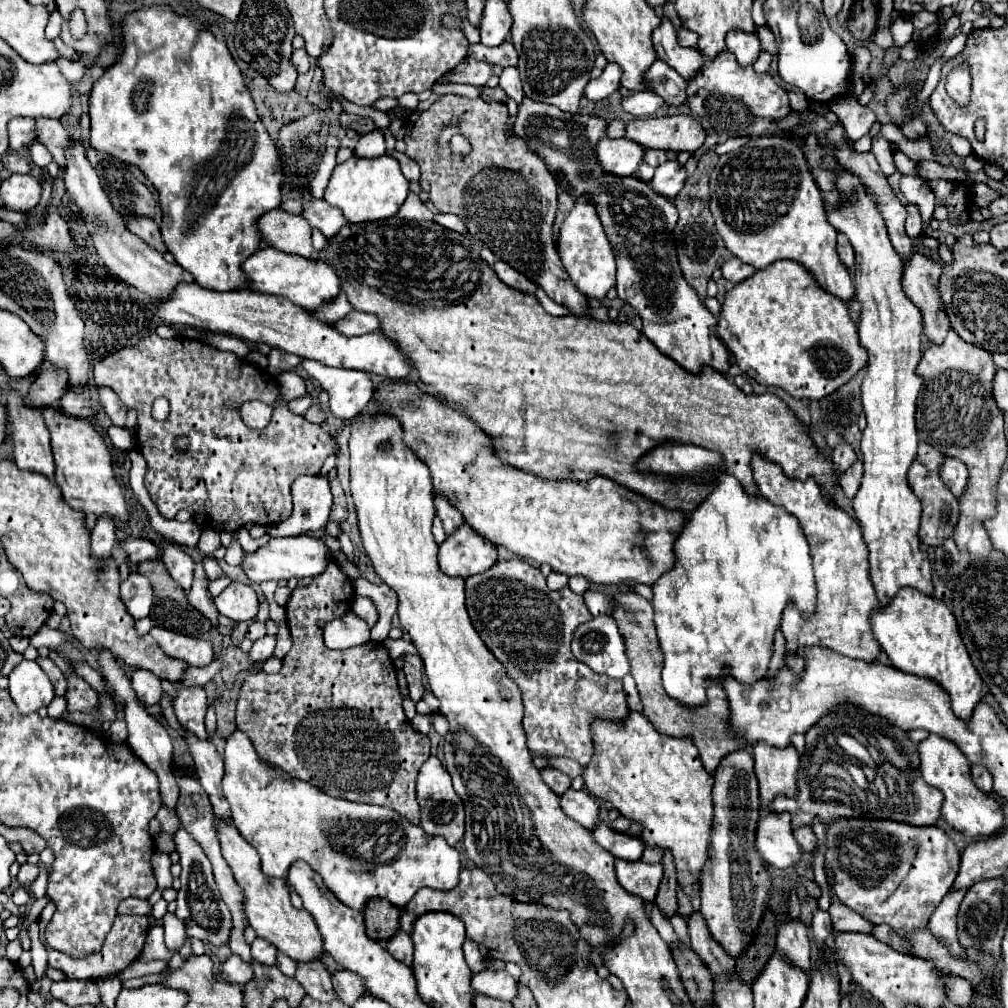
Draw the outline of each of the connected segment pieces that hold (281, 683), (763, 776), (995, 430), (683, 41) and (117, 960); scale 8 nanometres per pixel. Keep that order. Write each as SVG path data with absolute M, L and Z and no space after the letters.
M327 566L323 574L313 578L311 586L293 590L287 602L287 626L293 638L293 648L283 658L283 666L277 674L255 672L249 674L241 686L235 710L237 728L247 732L261 760L273 760L273 752L295 752L297 760L303 762L303 780L313 778L315 786L331 796L379 804L397 810L409 822L419 824L419 804L415 796L415 782L421 764L429 758L429 736L419 734L403 714L403 696L397 684L397 670L387 650L379 642L367 642L347 650L329 650L323 644L323 630L319 620L327 616L343 616L351 608L351 600L345 606L345 594L355 594L351 580L341 572L339 566Z
M763 740L755 742L753 760L763 808L767 808L777 794L797 796L795 778L799 768L799 754L793 744L785 748L773 748Z
M949 330L941 346L929 346L917 366L917 374L923 378L915 414L919 440L969 466L971 480L959 500L961 518L953 536L959 550L967 550L973 558L987 558L991 552L991 540L983 522L997 514L997 480L1007 458L1003 412L993 400L995 372L991 354L961 342L953 330Z
M679 28L677 30L677 40L681 46L695 46L697 44L697 34L687 30L687 28Z
M133 914L117 916L113 922L113 928L111 928L111 934L107 934L107 940L103 942L101 952L91 954L89 958L75 960L75 958L69 958L65 954L59 954L59 952L53 952L51 948L47 948L49 966L61 970L65 974L65 978L69 978L69 980L103 980L103 978L115 976L119 972L123 972L131 962L135 962L135 958L141 954L145 938L147 938L147 930L149 930L147 916L133 916Z

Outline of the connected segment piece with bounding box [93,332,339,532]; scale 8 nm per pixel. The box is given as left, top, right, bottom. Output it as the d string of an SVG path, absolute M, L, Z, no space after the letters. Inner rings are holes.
M151 332L139 342L139 346L123 348L99 360L93 366L93 376L95 384L109 386L125 406L137 408L137 446L147 460L145 488L159 514L167 520L173 520L179 510L187 510L205 530L213 528L219 532L237 532L249 522L275 526L291 516L293 480L303 474L317 476L325 458L339 454L339 444L333 436L325 434L319 424L307 422L303 416L293 414L287 402L279 402L279 386L269 372L257 372L257 368L247 360L241 360L231 352L221 352L201 340L191 340L185 336L165 340ZM159 396L171 402L171 412L165 422L157 422L151 416L151 404ZM247 400L263 400L273 408L273 418L263 430L251 430L243 424L235 406L237 402ZM177 436L189 438L187 452L177 452L173 448Z

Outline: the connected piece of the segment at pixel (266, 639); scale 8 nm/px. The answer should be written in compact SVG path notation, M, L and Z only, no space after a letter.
M263 636L255 640L249 656L253 662L265 662L273 654L273 648L275 648L275 636Z

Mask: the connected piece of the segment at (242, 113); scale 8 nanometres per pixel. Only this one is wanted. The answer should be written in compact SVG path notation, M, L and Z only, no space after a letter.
M167 6L141 8L141 10L137 10L139 20L131 20L131 18L133 16L127 16L127 20L123 22L125 46L123 46L123 54L121 54L119 62L113 64L111 68L107 68L105 74L93 84L93 90L91 90L91 96L89 96L89 114L91 114L89 144L91 144L91 148L95 148L99 152L107 152L125 164L137 166L147 176L147 180L155 186L155 190L159 194L161 210L163 210L163 224L161 224L163 242L165 242L167 250L173 254L175 262L181 268L185 268L189 274L193 274L193 278L199 286L209 288L209 290L247 288L247 278L245 278L245 272L241 270L241 262L245 262L245 258L249 258L249 254L253 254L261 244L261 232L257 228L257 220L261 218L261 214L265 214L281 204L281 184L283 182L281 182L281 166L277 166L277 158L279 158L277 146L271 140L271 136L267 134L265 126L261 124L261 120L255 112L253 98L243 82L239 66L235 64L235 60L231 58L231 54L227 50L225 36L219 28L213 28L213 30L201 28L201 26L197 26L195 20L185 18L185 16L177 16Z

